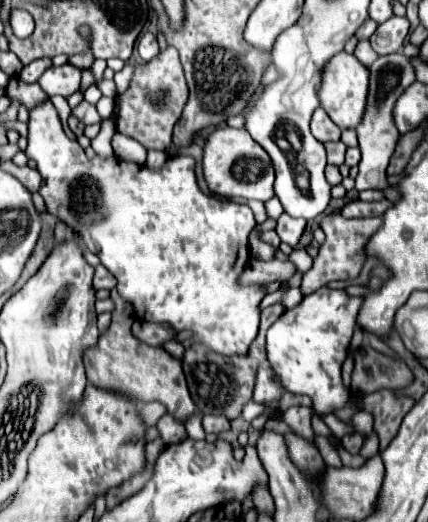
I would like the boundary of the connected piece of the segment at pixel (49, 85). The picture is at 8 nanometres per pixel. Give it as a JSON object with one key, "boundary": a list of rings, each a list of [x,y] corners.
{"boundary":[[[61,65],[61,67],[49,67],[39,77],[37,83],[49,97],[53,95],[69,97],[71,93],[79,91],[79,81],[81,81],[81,69],[73,65]]]}

